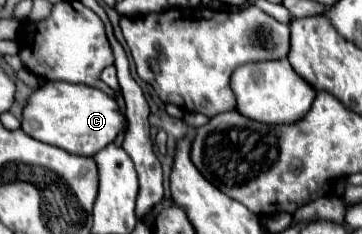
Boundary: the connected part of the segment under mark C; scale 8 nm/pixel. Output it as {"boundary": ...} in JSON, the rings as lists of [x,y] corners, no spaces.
{"boundary":[[[45,81],[39,85],[27,99],[21,115],[21,129],[27,135],[85,157],[91,157],[107,143],[113,143],[121,127],[123,115],[115,99],[89,85],[71,85],[63,81]]]}

